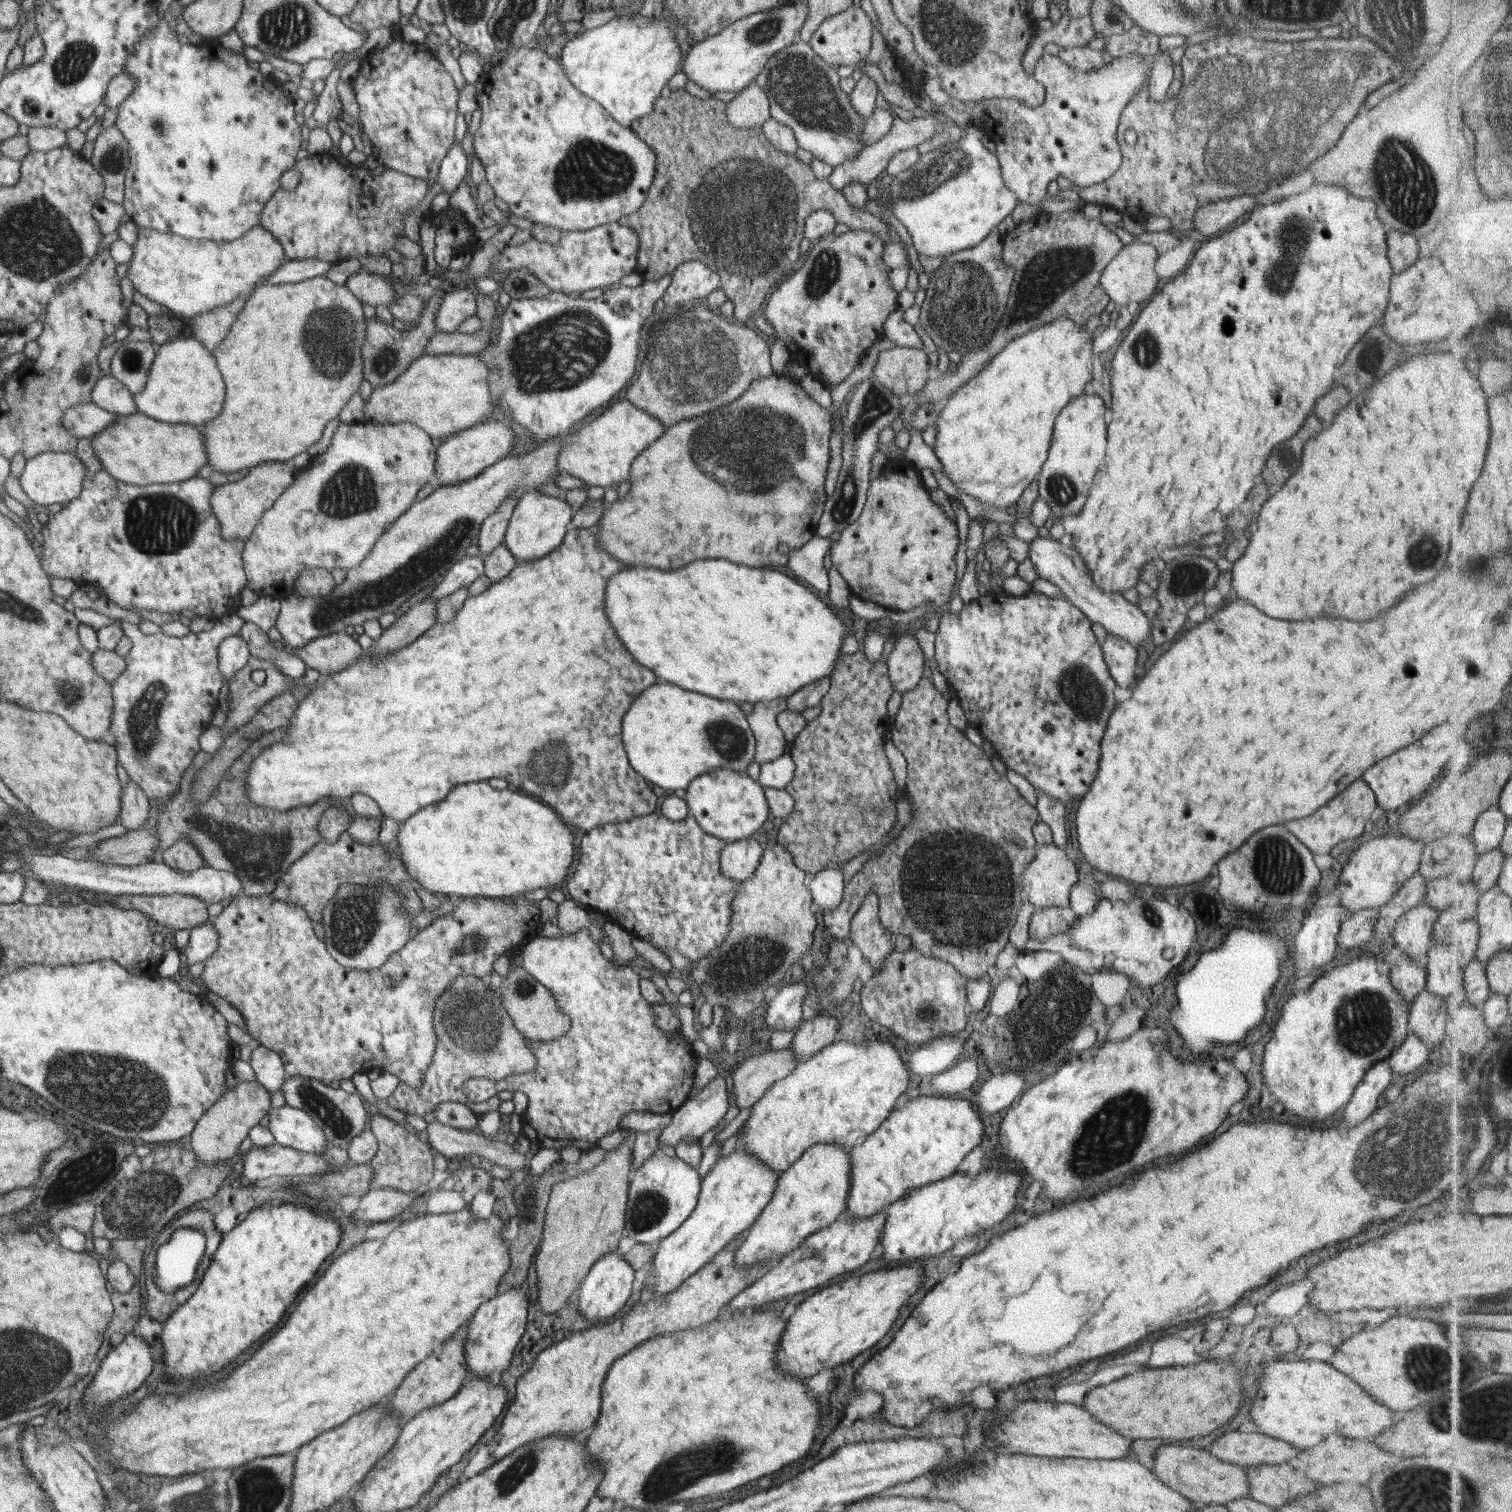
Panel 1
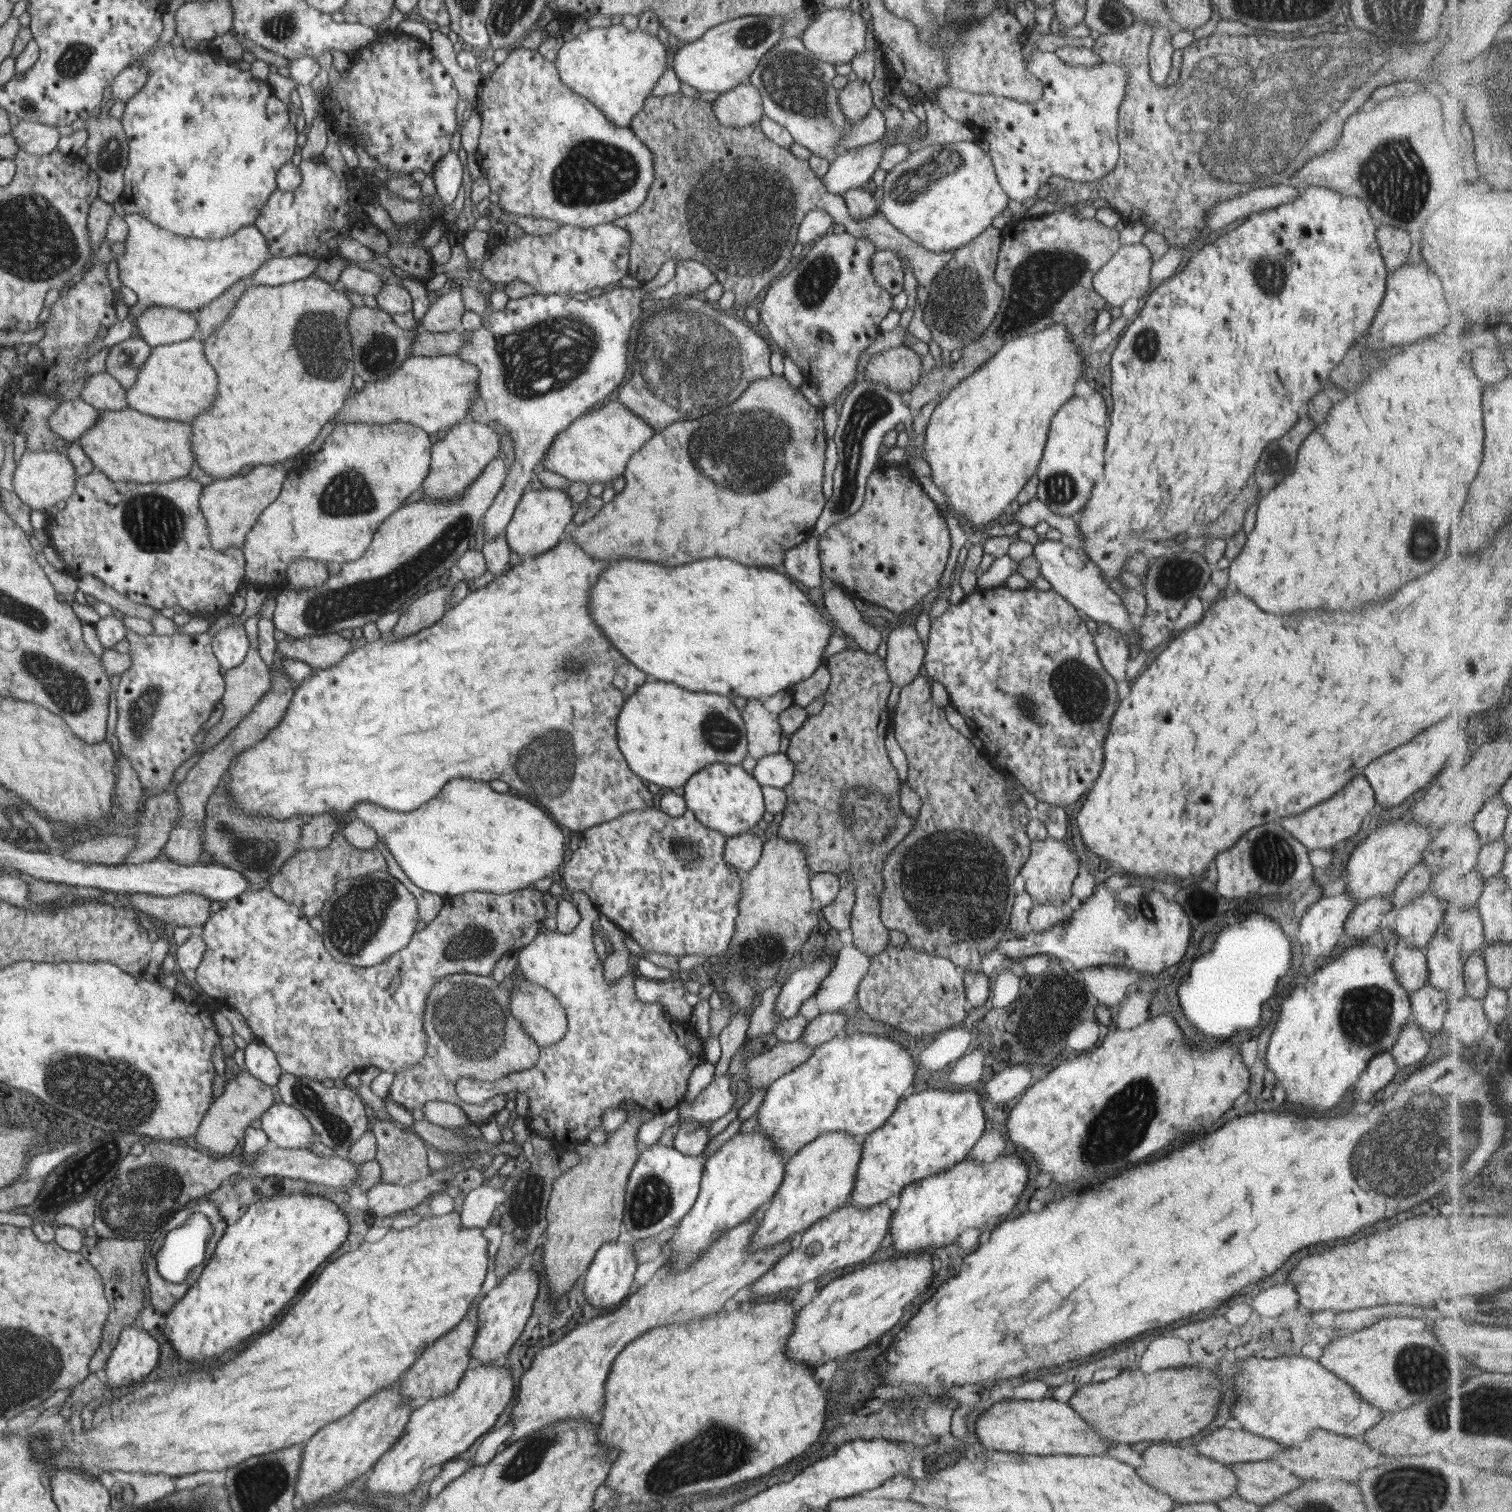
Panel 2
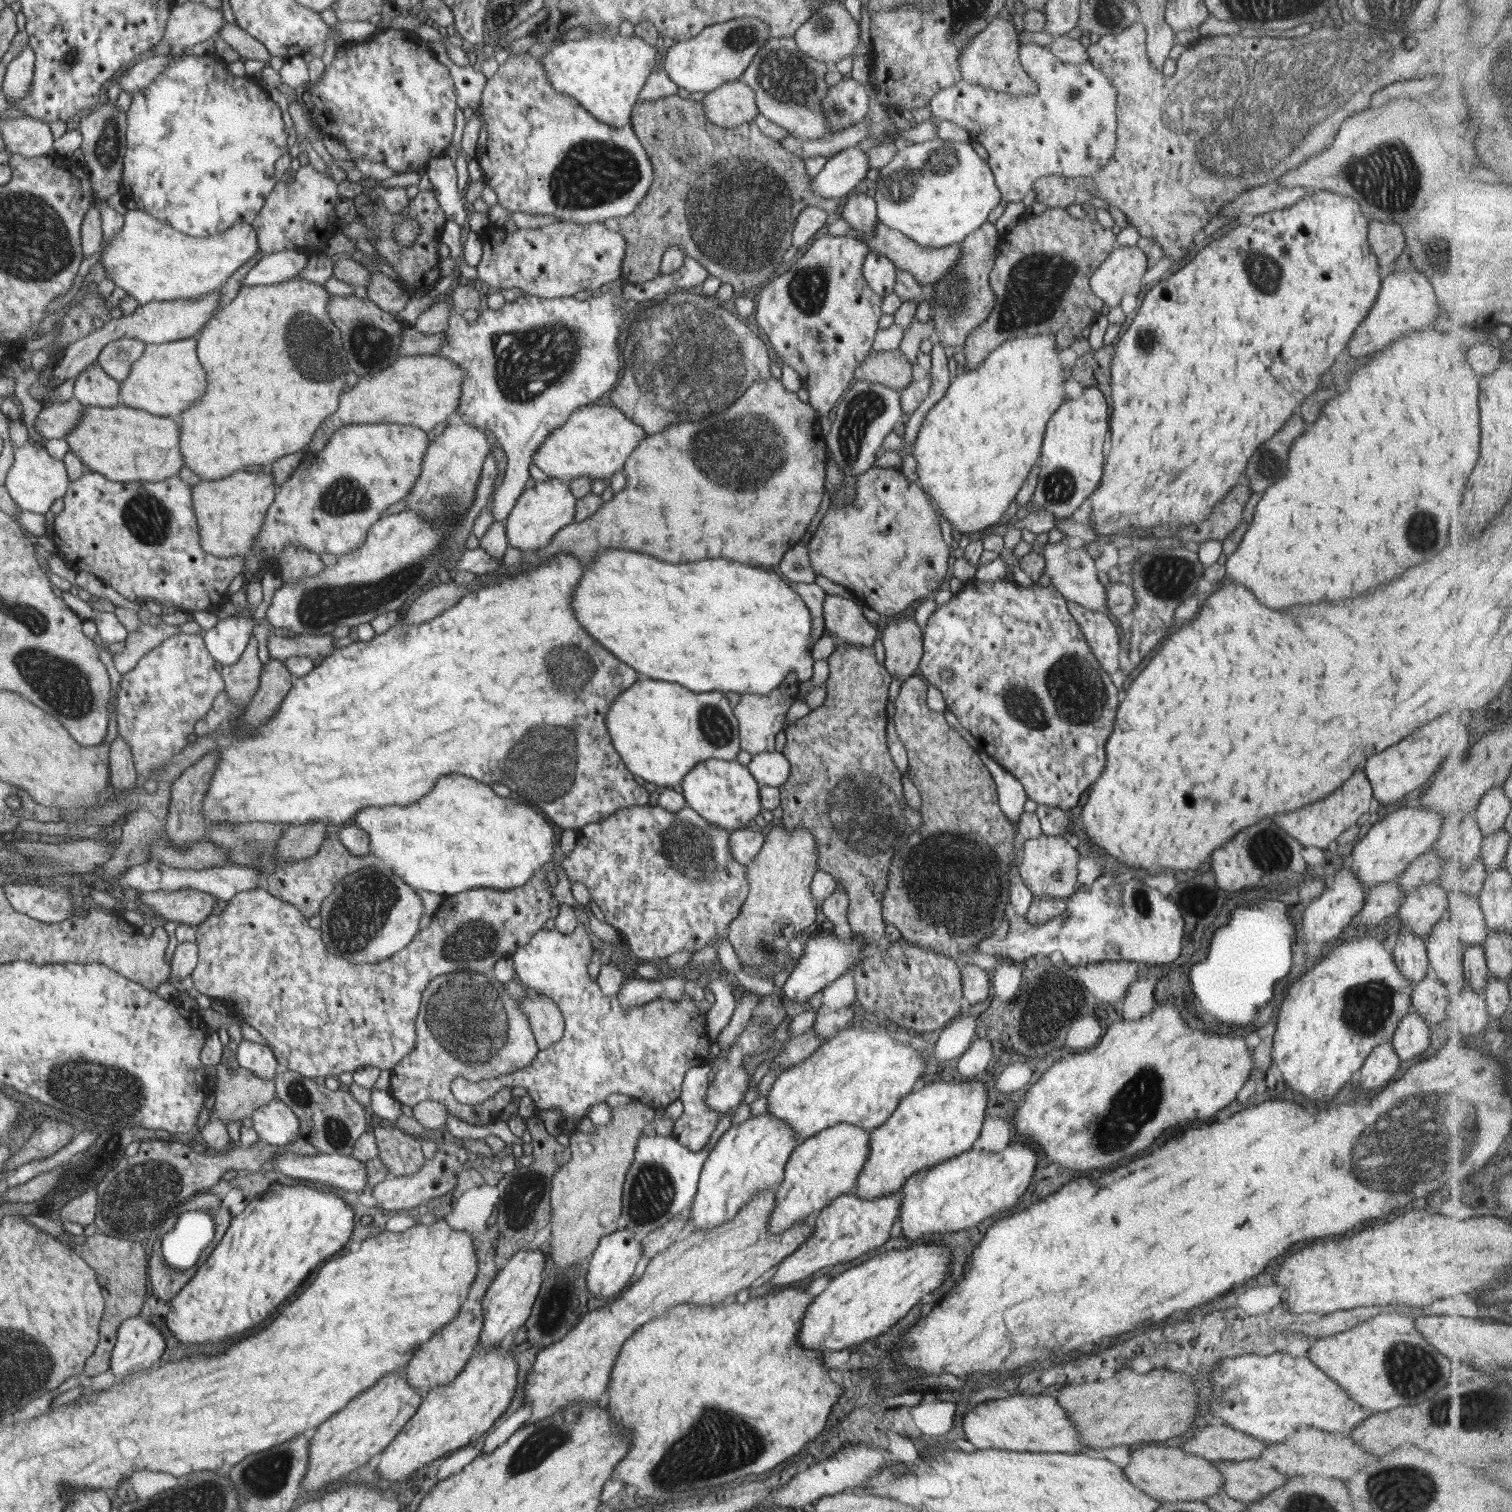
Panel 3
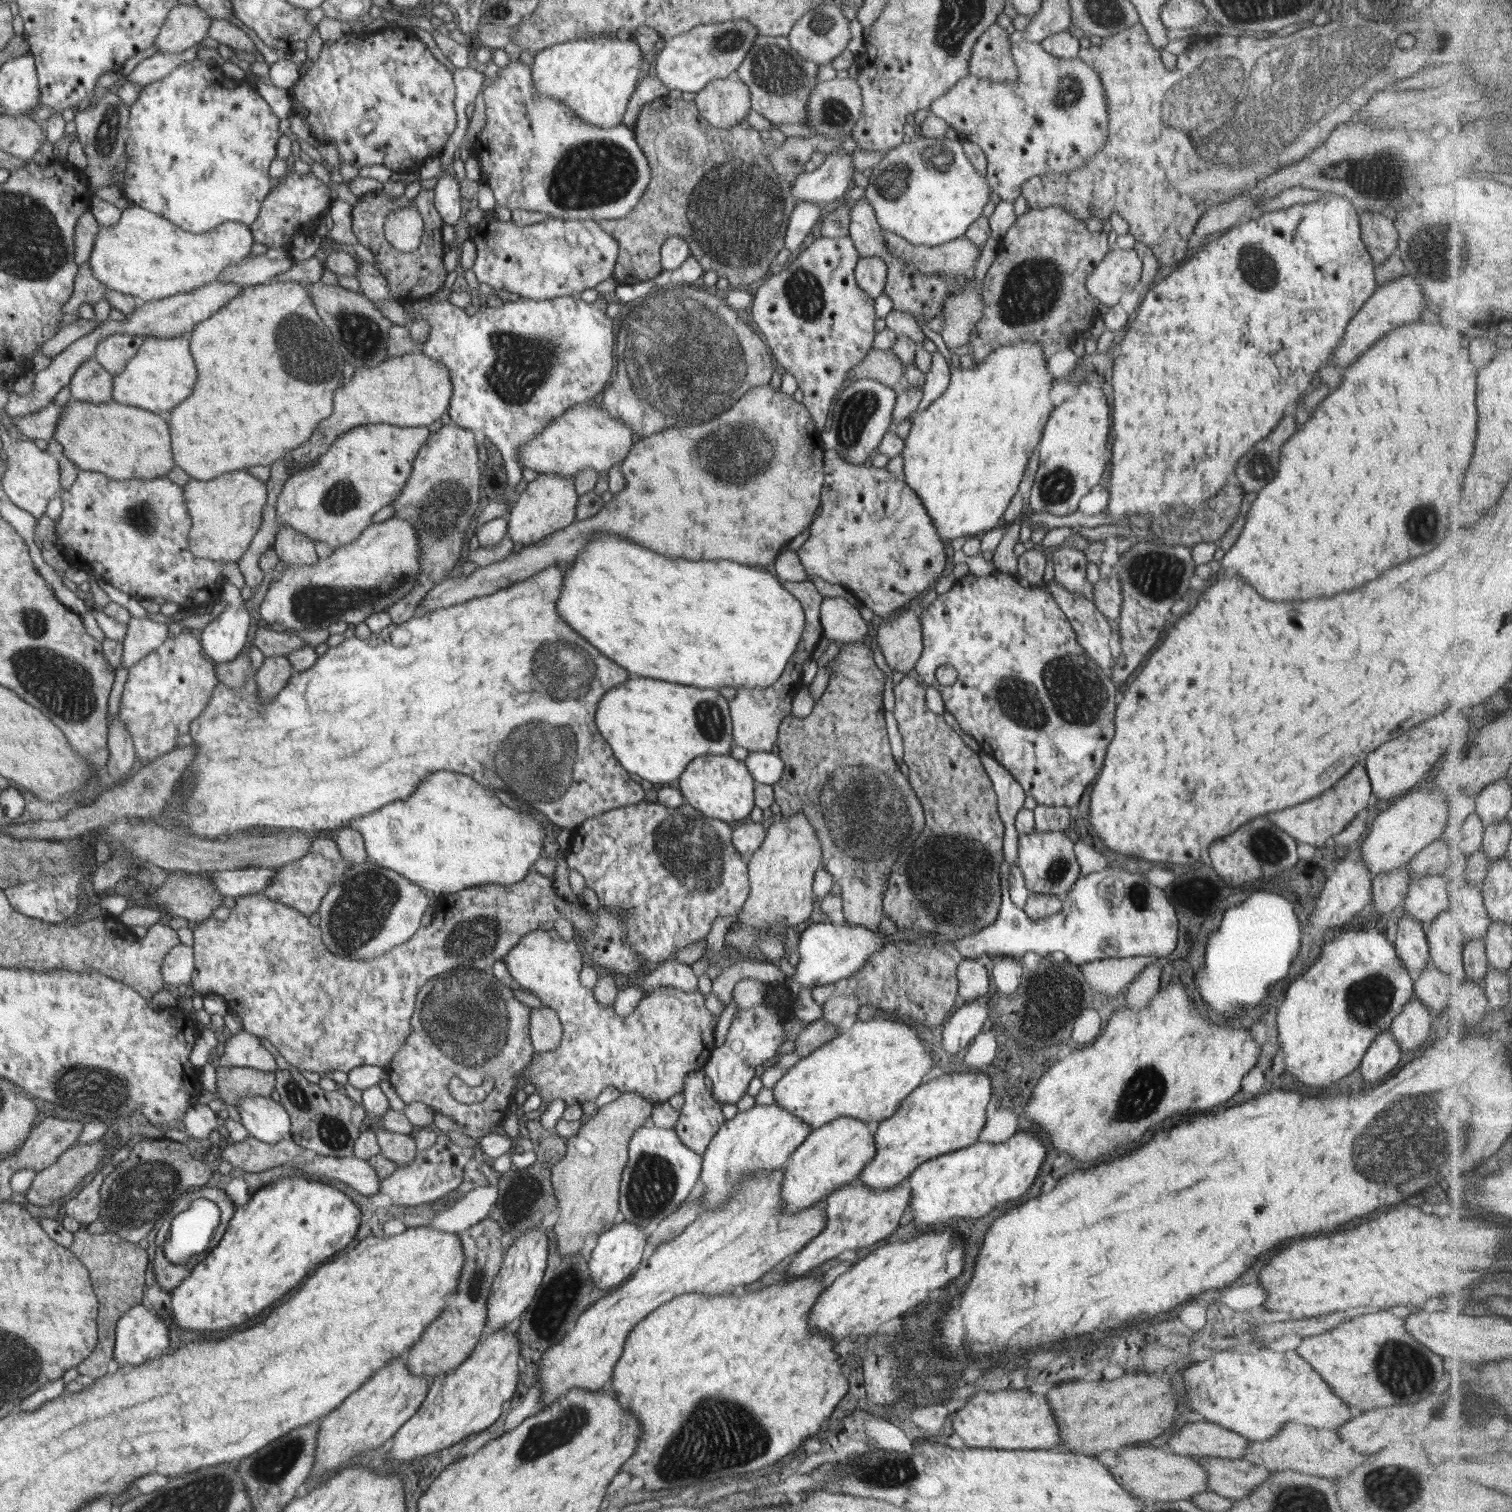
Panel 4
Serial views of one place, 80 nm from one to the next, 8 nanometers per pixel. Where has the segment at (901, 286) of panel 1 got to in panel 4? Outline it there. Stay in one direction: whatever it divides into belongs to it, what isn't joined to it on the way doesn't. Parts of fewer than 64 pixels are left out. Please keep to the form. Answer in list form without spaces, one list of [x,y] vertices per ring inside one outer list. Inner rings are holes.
[[[860,258],[854,269],[854,278],[856,286],[865,290],[869,297],[881,297],[886,287],[886,264],[880,258]]]

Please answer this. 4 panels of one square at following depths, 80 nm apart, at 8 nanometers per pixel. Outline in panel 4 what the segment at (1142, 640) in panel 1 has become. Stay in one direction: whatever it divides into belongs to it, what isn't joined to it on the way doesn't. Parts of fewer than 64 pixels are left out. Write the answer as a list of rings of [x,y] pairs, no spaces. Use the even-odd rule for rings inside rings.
[[[1074,546],[1047,552],[1053,562],[1054,578],[1062,588],[1079,592],[1088,599],[1093,598],[1092,584],[1086,580],[1088,560],[1082,551]]]

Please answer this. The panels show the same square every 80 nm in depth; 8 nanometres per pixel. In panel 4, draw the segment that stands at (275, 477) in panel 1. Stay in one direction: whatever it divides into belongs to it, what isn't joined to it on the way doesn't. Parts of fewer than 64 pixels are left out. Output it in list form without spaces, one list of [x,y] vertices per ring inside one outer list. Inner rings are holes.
[[[240,469],[206,481],[190,479],[182,488],[192,518],[189,542],[195,557],[238,562],[262,525],[267,483]]]

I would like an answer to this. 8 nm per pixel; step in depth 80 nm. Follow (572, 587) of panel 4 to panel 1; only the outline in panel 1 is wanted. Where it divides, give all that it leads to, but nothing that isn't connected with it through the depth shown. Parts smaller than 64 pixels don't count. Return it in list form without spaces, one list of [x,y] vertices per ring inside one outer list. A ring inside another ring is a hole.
[[[698,560],[698,562],[690,562],[688,566],[684,566],[676,572],[664,572],[664,570],[656,570],[656,568],[640,568],[640,565],[628,564],[627,568],[615,574],[611,580],[612,582],[608,582],[608,606],[606,606],[608,620],[612,622],[612,626],[616,626],[620,640],[624,642],[628,652],[640,664],[650,668],[660,680],[672,682],[676,686],[682,686],[683,689],[691,689],[695,693],[708,694],[712,698],[733,701],[737,704],[742,702],[756,704],[760,701],[776,700],[777,698],[787,699],[806,684],[812,684],[825,676],[830,677],[838,657],[841,655],[842,640],[854,633],[853,628],[848,626],[848,622],[842,620],[830,604],[825,604],[821,595],[812,593],[796,580],[792,580],[780,572],[746,568],[746,566],[728,562],[728,560]]]

